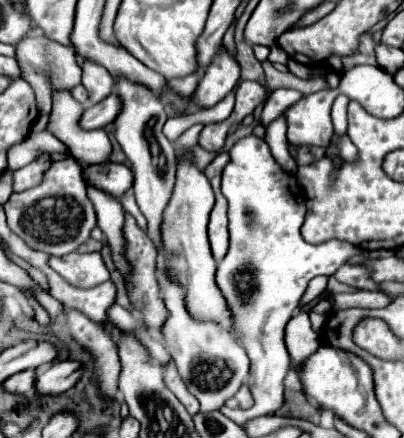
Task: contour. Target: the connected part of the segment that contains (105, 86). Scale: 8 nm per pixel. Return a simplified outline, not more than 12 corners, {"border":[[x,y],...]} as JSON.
{"border":[[83,60],[89,104],[113,92],[113,80],[91,60]]}

